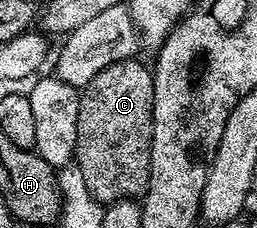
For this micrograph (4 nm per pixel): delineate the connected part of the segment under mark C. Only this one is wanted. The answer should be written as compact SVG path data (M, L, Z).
M139 58L118 60L97 74L82 89L77 114L74 163L100 204L142 197L151 177L153 146L153 86L155 77Z

